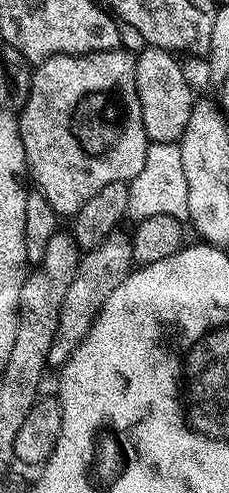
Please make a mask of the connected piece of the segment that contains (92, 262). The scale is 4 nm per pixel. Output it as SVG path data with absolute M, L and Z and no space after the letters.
M114 232L107 235L103 244L99 244L94 250L86 250L82 253L75 276L71 284L67 284L63 304L59 308L57 331L49 353L50 367L60 368L65 365L78 343L85 338L107 296L111 296L111 292L115 292L115 288L119 288L121 281L128 276L130 270L134 269L132 237L128 233L121 233Z

